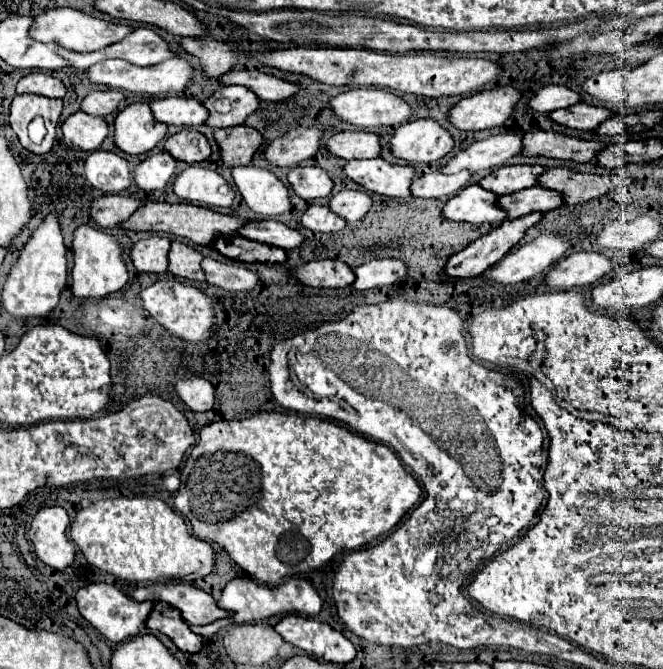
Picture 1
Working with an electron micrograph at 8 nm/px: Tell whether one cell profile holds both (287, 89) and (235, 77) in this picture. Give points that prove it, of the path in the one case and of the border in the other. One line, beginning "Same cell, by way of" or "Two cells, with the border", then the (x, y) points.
Same cell, by way of (261, 84)

